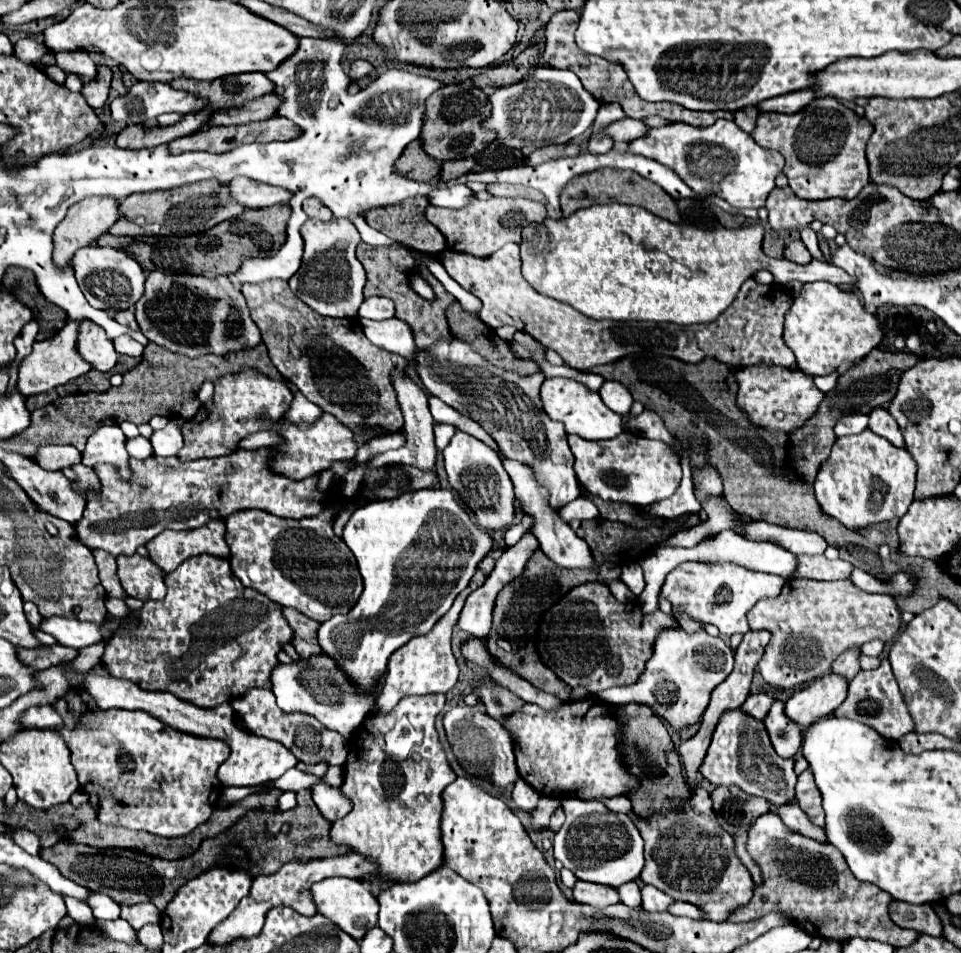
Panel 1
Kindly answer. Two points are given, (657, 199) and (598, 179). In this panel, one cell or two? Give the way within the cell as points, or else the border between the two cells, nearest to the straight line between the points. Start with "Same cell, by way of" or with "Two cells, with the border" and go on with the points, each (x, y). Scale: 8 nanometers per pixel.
Same cell, by way of (629, 190)

